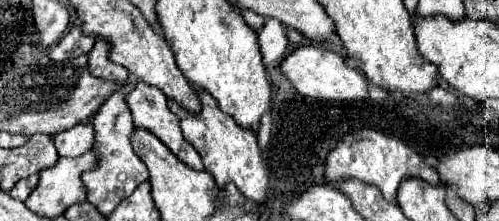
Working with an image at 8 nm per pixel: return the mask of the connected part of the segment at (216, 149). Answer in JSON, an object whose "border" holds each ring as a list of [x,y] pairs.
{"border":[[[197,90],[197,96],[201,100],[201,112],[199,114],[187,112],[175,100],[167,102],[169,110],[173,114],[177,114],[177,118],[181,122],[181,130],[183,130],[185,140],[201,154],[205,170],[211,172],[211,176],[215,178],[219,188],[233,182],[245,198],[249,198],[257,204],[265,202],[267,190],[269,190],[269,178],[265,172],[261,150],[257,146],[257,136],[249,128],[239,128],[239,124],[235,124],[235,120],[229,114],[221,112],[221,108],[217,106],[217,102],[213,100],[211,94]]]}

